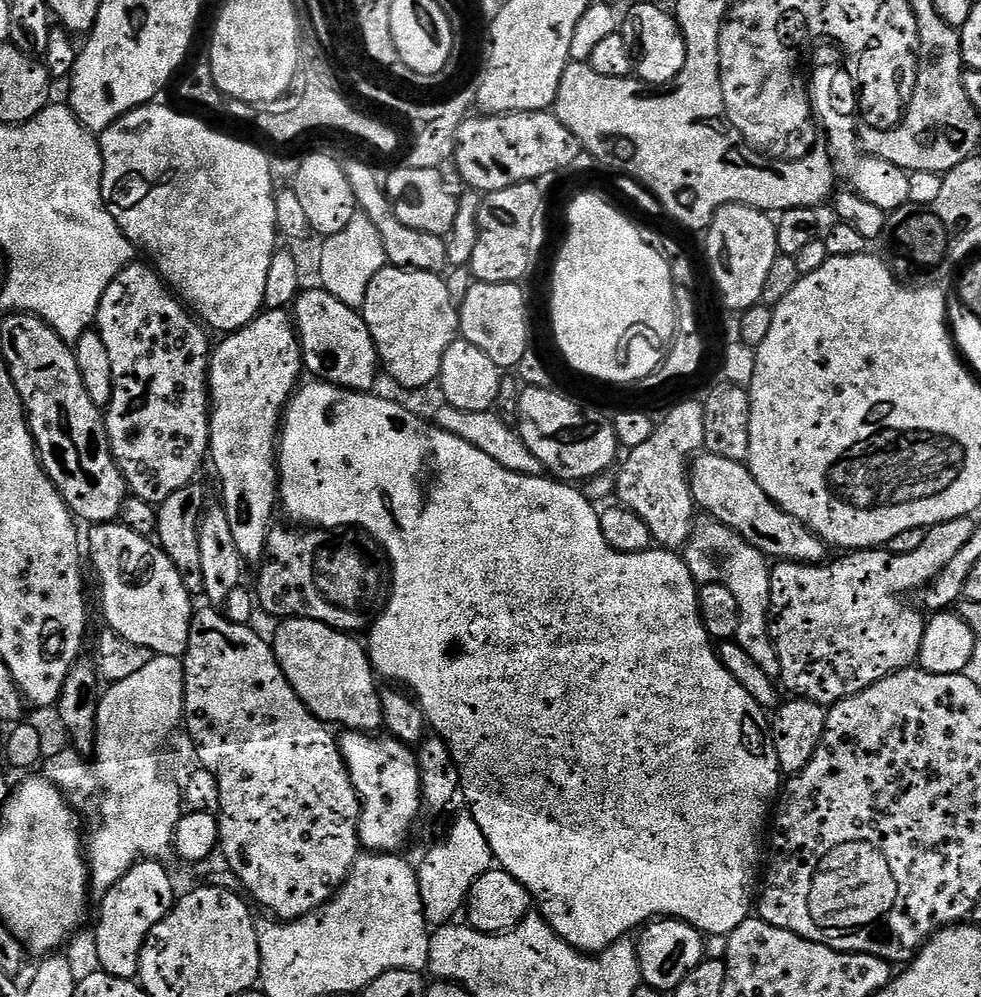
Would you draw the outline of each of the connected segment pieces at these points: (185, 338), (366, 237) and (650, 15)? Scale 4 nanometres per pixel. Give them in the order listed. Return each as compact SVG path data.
M127 264L118 274L118 278L114 278L110 286L106 286L106 294L102 294L94 328L100 333L102 342L110 353L112 400L106 409L104 425L108 431L112 456L120 465L120 473L124 475L124 482L128 485L131 495L158 506L166 498L170 498L170 494L193 483L200 467L209 459L210 343L208 344L207 336L209 333L197 323L193 313L173 295L156 268L145 264Z
M357 211L345 230L324 238L321 255L323 288L351 308L361 309L365 292L378 270L387 265L382 240L364 212Z
M636 4L622 16L626 46L634 61L634 72L645 85L667 86L686 66L686 42L675 15L656 4Z

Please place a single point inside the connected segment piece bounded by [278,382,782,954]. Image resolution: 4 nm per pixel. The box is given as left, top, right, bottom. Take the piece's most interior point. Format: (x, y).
(616, 769)

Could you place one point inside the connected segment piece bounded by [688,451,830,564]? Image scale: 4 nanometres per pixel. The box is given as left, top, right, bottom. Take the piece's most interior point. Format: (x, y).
(726, 491)

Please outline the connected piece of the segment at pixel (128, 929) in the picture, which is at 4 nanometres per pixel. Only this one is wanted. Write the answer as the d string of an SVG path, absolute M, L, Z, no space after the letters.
M160 862L136 863L99 901L100 917L96 920L96 960L100 963L97 965L103 972L114 978L136 980L139 977L142 946L146 942L150 930L154 930L154 926L158 926L158 922L162 922L162 918L166 918L166 914L178 899L178 891L176 892L176 888L172 885L172 880L168 877L168 872L164 867L165 865Z

